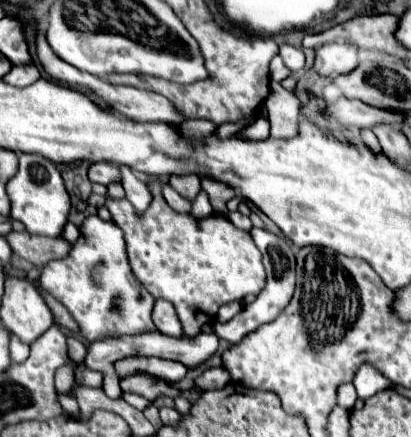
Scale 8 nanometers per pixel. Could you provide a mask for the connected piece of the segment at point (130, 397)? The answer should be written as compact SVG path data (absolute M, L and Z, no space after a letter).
M123 393L122 398L136 409L143 411L151 402L135 393Z

